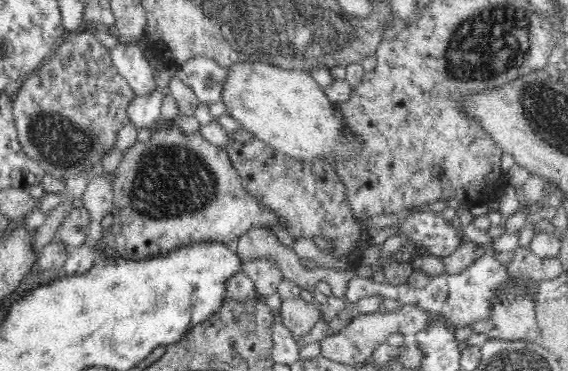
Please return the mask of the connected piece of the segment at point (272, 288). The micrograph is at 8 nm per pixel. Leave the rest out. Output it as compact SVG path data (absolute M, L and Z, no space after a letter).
M256 258L244 261L241 269L254 283L257 297L266 299L279 291L279 287L286 283L286 278L273 258Z

